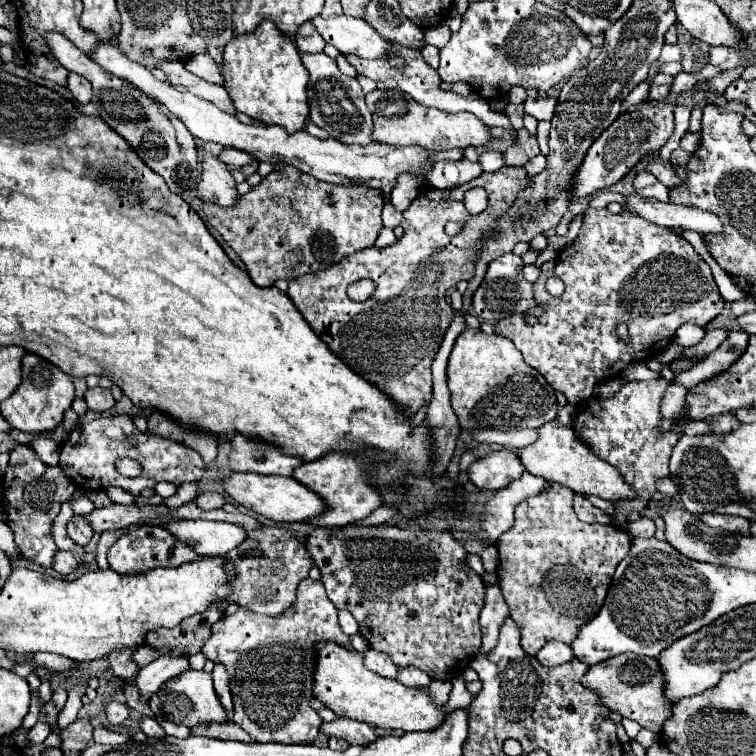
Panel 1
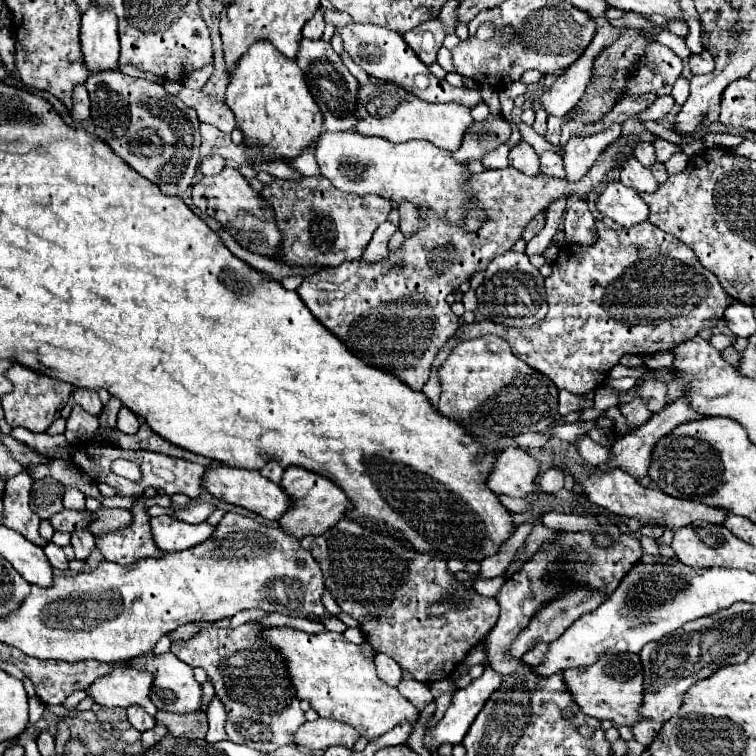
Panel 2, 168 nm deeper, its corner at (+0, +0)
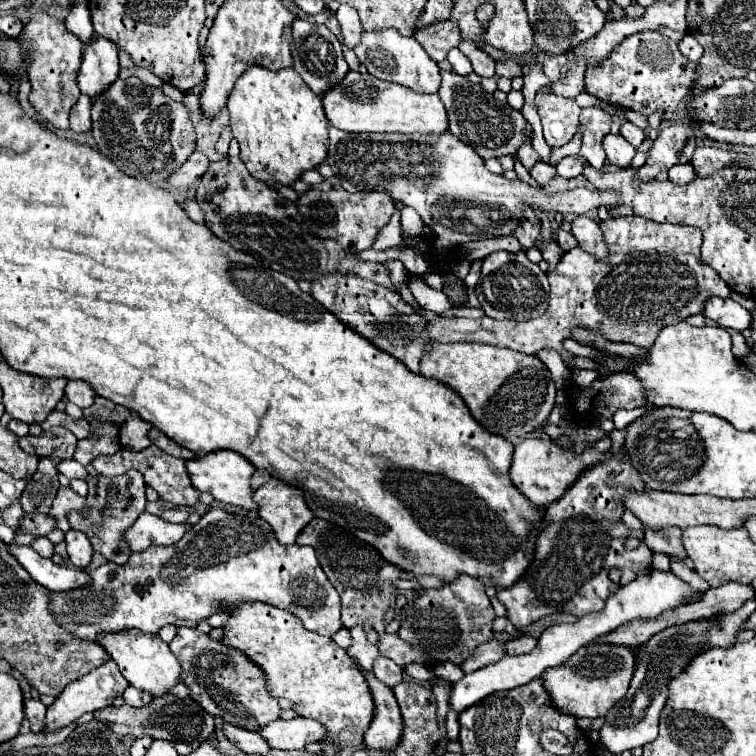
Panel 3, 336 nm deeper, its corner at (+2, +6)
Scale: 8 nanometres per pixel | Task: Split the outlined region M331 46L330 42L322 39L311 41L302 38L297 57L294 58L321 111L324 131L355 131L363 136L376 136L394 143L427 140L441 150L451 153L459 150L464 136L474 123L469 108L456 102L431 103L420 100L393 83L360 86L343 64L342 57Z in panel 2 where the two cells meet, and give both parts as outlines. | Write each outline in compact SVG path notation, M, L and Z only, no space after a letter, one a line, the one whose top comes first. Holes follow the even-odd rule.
M302 38L297 57L294 60L296 60L299 69L303 71L309 92L321 111L324 131L354 131L359 121L356 107L360 84L345 67L342 57L339 57L331 46L330 42L322 39L311 41Z
M393 83L360 86L356 114L359 121L354 131L363 136L376 136L394 143L427 140L441 150L459 150L463 138L473 125L470 109L456 102L431 103L420 100L406 89Z

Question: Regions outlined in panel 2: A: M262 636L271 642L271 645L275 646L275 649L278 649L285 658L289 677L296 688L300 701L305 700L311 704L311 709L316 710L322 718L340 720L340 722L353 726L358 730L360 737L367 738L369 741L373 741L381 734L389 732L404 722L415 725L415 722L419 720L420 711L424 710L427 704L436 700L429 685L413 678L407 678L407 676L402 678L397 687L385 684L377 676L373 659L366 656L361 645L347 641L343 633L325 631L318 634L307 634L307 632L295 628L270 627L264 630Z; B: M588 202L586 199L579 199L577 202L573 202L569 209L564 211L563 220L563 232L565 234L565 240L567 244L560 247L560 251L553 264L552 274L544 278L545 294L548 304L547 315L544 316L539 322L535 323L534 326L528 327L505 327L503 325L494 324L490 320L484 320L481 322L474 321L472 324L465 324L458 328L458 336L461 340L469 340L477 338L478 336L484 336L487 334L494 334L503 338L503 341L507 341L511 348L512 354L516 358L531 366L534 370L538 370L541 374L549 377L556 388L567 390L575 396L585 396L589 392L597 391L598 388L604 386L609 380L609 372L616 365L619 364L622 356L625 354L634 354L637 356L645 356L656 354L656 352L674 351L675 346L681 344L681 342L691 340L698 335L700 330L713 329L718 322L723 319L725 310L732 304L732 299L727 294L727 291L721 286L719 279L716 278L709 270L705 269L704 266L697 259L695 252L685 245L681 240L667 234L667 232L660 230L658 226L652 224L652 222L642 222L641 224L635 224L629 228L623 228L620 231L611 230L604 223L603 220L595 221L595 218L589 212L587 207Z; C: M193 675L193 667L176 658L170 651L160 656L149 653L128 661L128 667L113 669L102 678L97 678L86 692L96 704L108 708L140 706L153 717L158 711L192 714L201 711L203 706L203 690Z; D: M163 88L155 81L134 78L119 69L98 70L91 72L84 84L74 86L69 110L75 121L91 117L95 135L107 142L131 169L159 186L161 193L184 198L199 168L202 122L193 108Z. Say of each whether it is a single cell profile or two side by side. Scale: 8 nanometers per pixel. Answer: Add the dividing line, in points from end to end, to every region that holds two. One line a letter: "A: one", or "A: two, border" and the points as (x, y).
A: two, border (397, 687), (396, 689), (419, 711)
B: two, border (596, 221), (596, 237), (593, 242), (586, 246), (567, 244)
C: two, border (128, 667), (146, 669), (152, 675), (153, 679), (149, 697), (158, 710)
D: two, border (83, 85), (86, 87), (89, 96), (90, 116)

